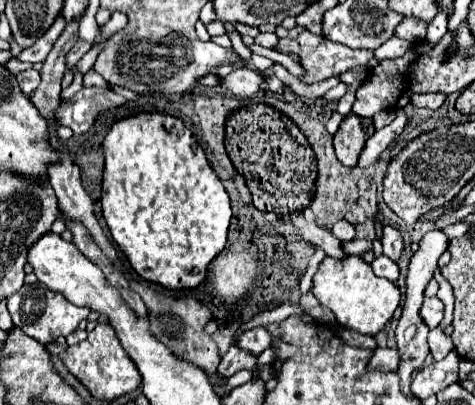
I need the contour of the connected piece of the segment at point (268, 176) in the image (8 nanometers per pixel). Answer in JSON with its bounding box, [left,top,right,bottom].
[226,105,318,217]

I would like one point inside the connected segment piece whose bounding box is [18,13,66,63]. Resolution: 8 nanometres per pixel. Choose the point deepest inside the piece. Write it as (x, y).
(39, 51)

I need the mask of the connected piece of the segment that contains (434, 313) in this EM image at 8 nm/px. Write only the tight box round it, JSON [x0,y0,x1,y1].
[420,297,444,327]

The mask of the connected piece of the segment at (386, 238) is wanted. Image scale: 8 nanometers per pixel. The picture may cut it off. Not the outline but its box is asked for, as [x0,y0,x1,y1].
[382,227,404,263]

